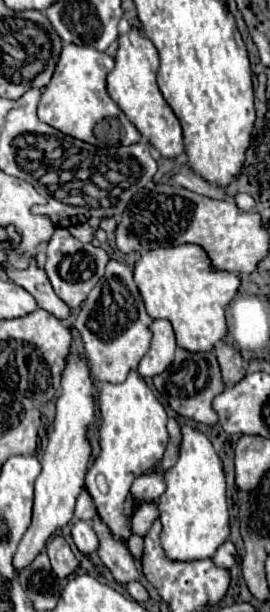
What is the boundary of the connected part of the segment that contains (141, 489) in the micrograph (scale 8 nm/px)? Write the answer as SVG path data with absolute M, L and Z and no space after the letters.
M151 472L151 474L145 474L141 478L137 478L131 486L131 494L137 496L139 500L143 498L151 498L151 500L157 500L163 492L165 492L167 484L165 484L165 478L161 472Z

